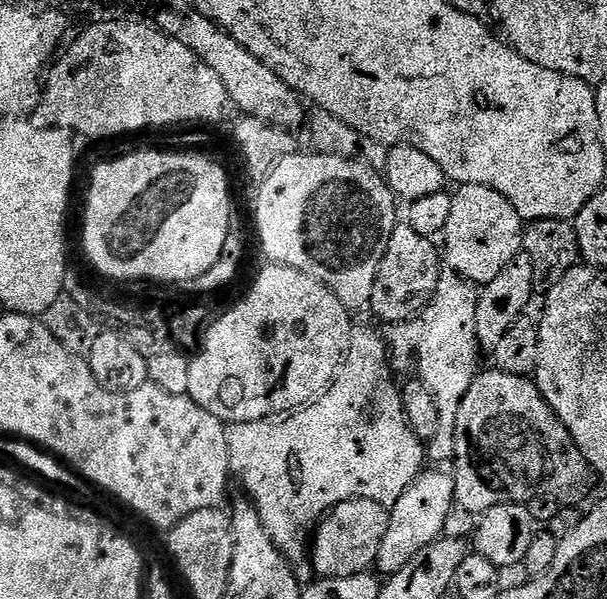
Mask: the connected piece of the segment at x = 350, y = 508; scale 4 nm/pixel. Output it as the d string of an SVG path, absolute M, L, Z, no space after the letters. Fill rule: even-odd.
M350 499L339 503L316 526L309 547L309 560L320 579L353 577L370 572L375 566L381 540L389 529L390 510L372 499Z

